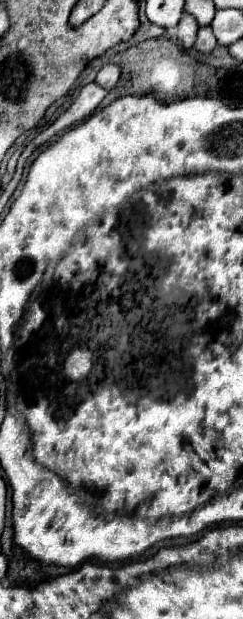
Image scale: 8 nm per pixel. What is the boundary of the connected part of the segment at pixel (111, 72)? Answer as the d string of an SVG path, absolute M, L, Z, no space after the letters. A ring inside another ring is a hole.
M108 63L108 65L104 65L104 67L98 71L96 83L100 83L100 85L106 87L106 89L112 89L118 79L120 79L120 67L114 65L114 63Z

